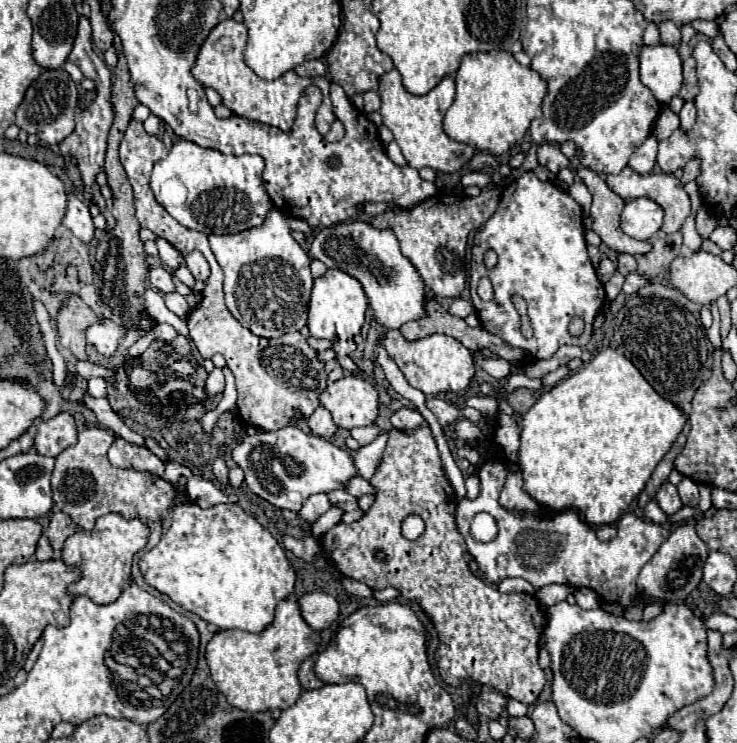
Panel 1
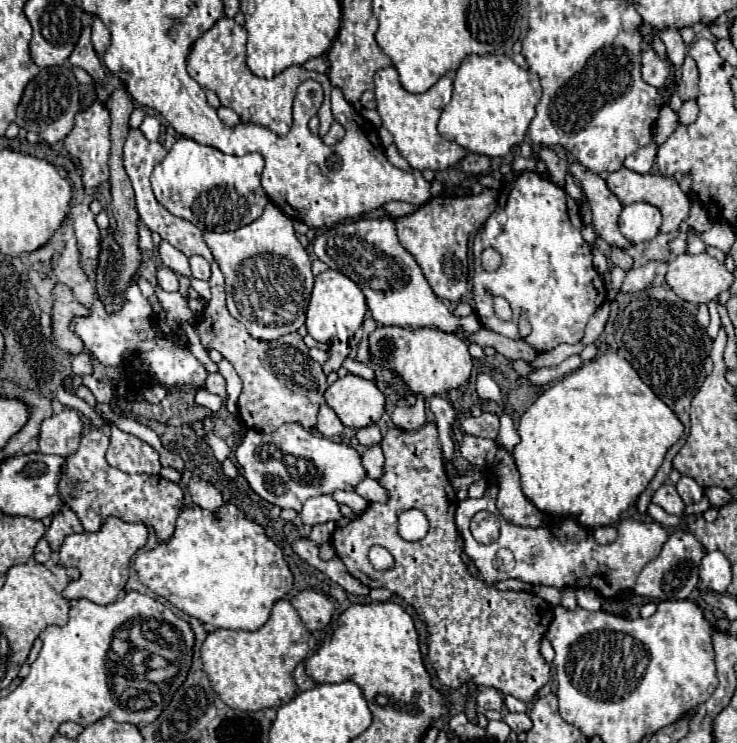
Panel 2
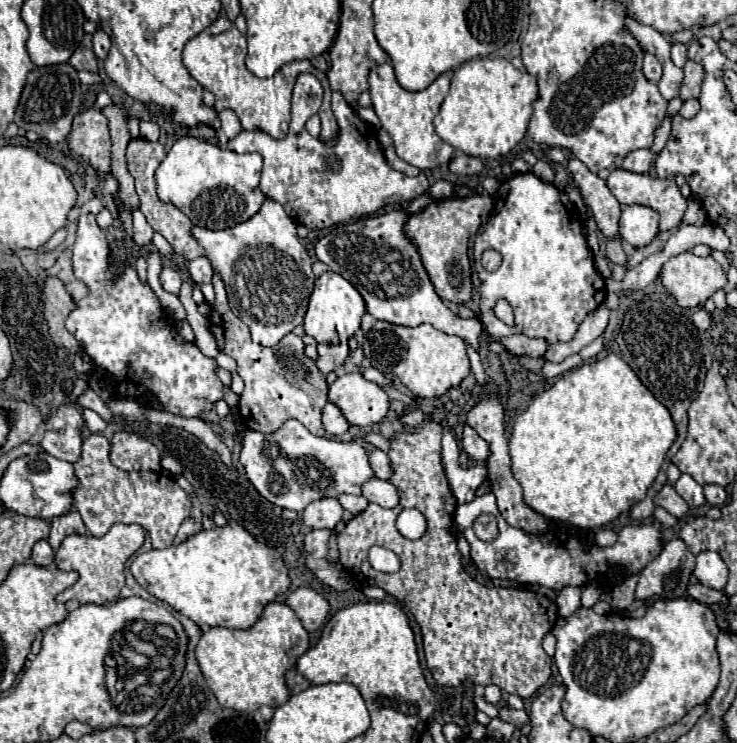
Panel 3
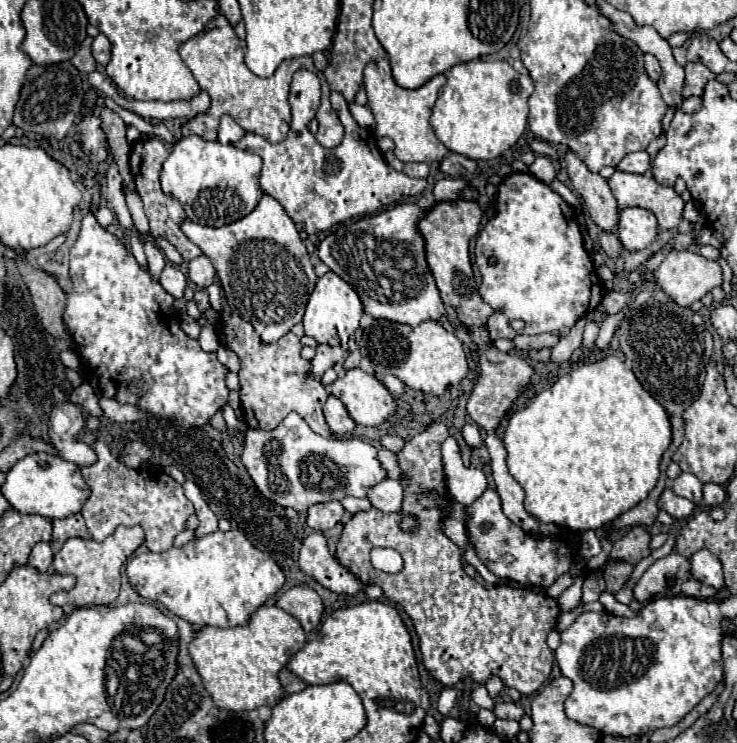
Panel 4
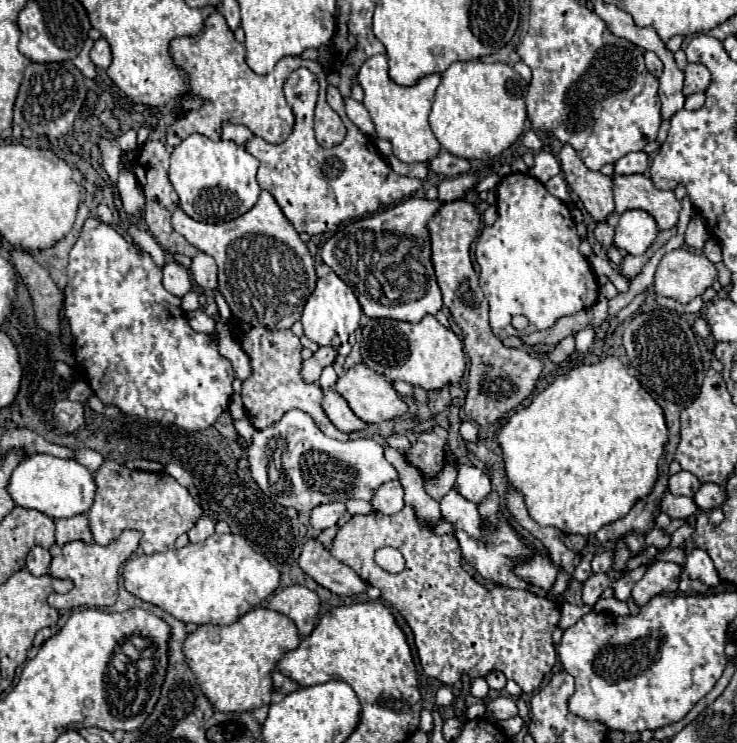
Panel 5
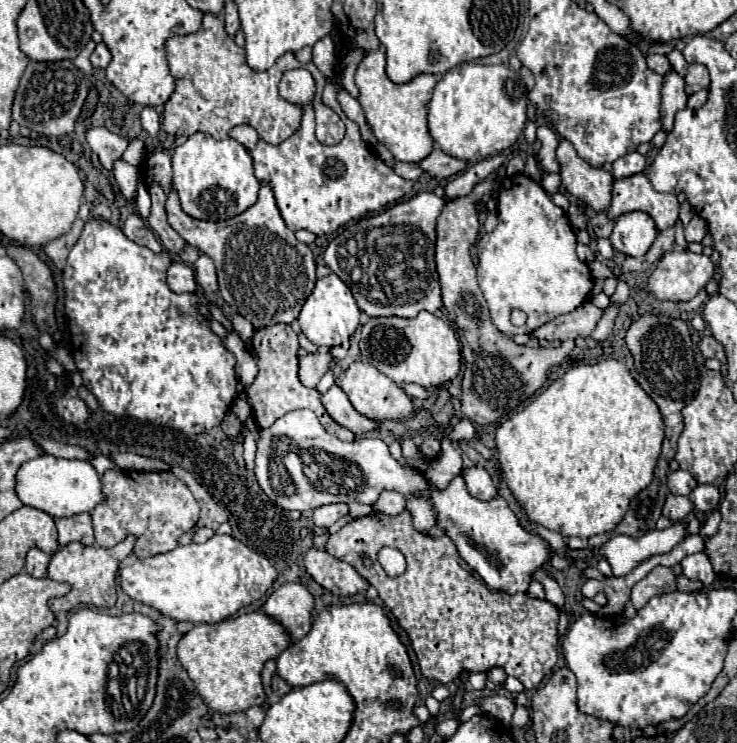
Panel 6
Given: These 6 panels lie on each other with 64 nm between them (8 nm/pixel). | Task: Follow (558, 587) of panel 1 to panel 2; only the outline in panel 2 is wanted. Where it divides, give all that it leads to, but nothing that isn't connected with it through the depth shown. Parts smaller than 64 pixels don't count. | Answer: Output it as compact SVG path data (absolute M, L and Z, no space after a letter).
M534 586L534 594L544 598L550 606L558 606L560 600L562 600L562 590L552 588L552 586Z

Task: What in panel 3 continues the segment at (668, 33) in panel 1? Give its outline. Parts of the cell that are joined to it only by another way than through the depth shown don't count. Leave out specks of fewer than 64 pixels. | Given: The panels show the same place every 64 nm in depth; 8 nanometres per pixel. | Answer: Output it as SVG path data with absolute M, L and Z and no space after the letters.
M674 42L674 44L672 44L672 62L674 62L678 68L682 68L684 62L686 62L686 50L688 50L688 46L682 44L682 42Z

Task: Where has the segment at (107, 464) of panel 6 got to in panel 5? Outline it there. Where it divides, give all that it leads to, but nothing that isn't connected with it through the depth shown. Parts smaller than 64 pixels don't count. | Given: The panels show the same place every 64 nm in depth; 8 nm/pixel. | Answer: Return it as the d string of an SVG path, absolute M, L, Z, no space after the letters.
M82 448L82 450L74 450L74 460L78 460L90 472L96 472L100 468L100 464L102 464L102 454L98 454L92 448Z

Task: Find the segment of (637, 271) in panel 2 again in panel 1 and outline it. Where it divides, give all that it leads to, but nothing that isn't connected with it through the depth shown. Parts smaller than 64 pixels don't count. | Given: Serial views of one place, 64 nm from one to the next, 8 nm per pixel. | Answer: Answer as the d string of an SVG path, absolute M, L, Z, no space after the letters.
M634 272L634 274L628 274L626 276L626 282L624 282L624 294L634 294L640 286L644 286L646 284L646 280L648 280L648 276L644 276L644 274L640 274L640 272Z

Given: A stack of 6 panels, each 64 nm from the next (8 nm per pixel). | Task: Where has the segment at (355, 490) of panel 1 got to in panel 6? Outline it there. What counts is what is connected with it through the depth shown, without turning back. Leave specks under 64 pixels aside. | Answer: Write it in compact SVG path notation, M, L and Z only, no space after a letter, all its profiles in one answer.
M384 490L384 492L378 496L376 504L374 504L374 510L382 512L382 514L390 514L390 516L400 514L404 508L406 508L406 500L402 498L402 494L398 494L398 492L394 492L394 490L392 490L392 492L390 492L390 490Z

